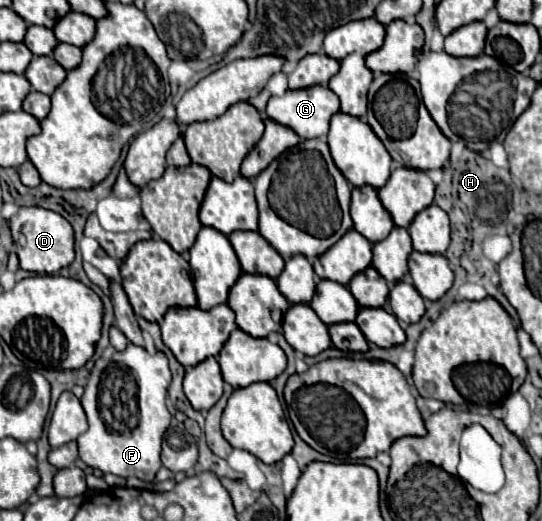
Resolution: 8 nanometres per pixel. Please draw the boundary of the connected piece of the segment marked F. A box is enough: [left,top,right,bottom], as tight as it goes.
[79,343,171,481]

